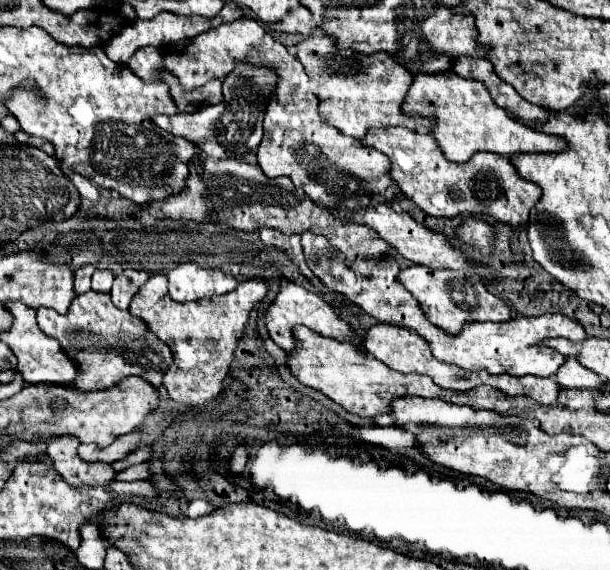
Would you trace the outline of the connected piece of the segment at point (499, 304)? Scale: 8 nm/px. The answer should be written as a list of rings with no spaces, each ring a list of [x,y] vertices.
[[[410,266],[398,274],[398,280],[422,304],[428,320],[446,332],[458,332],[462,330],[462,324],[468,322],[506,322],[512,318],[510,306],[502,298],[490,294],[482,282],[474,282],[454,270]]]

